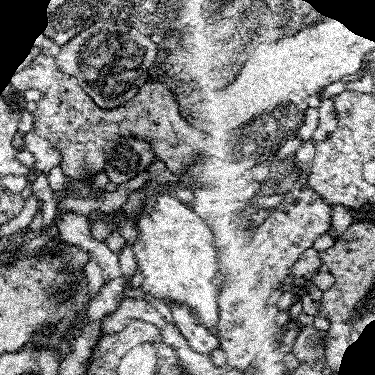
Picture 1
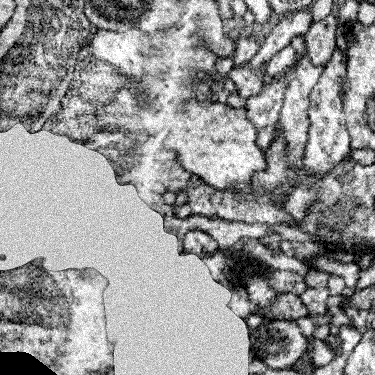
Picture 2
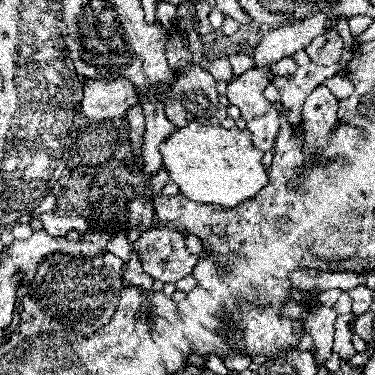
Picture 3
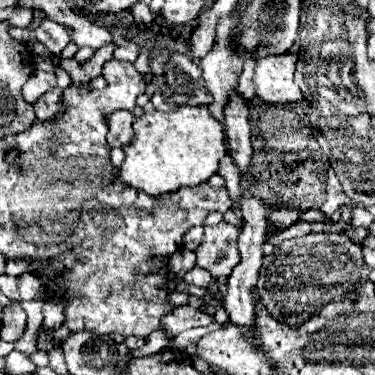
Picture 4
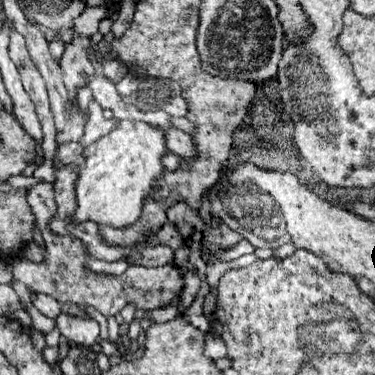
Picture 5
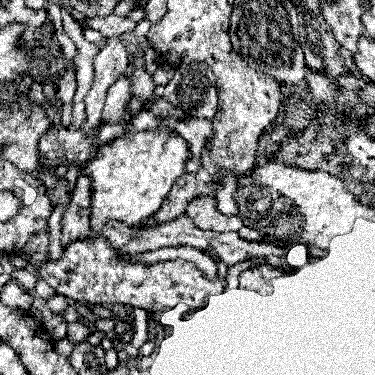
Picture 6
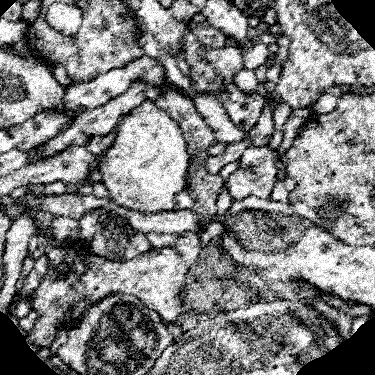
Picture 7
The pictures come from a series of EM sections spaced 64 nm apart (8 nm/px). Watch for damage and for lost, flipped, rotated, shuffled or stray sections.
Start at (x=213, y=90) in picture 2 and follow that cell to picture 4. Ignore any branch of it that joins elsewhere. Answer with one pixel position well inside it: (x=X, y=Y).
(x=178, y=82)

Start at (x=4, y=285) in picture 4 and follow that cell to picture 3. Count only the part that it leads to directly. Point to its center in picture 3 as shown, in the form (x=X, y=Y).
(x=360, y=295)

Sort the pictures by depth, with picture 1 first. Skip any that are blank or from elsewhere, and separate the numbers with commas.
1, 6, 5, 7, 2, 3, 4

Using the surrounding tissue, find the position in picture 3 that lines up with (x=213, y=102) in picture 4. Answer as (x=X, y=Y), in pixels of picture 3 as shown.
(x=167, y=114)

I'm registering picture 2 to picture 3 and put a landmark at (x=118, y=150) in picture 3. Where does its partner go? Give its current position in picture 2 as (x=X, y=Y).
(x=125, y=101)

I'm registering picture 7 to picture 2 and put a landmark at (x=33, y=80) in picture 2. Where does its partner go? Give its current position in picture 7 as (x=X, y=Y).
(x=246, y=335)

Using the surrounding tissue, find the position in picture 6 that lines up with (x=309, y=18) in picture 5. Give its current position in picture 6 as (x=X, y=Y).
(x=325, y=36)

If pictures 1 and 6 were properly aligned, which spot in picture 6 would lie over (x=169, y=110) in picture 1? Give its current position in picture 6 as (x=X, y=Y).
(x=261, y=114)

